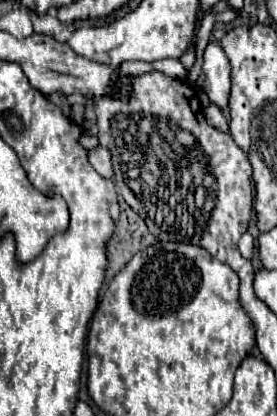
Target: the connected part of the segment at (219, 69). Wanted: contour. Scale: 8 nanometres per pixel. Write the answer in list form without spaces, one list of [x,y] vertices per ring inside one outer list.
[[[209,41],[203,55],[203,71],[199,77],[201,89],[211,103],[225,109],[229,101],[229,59],[217,41]]]

